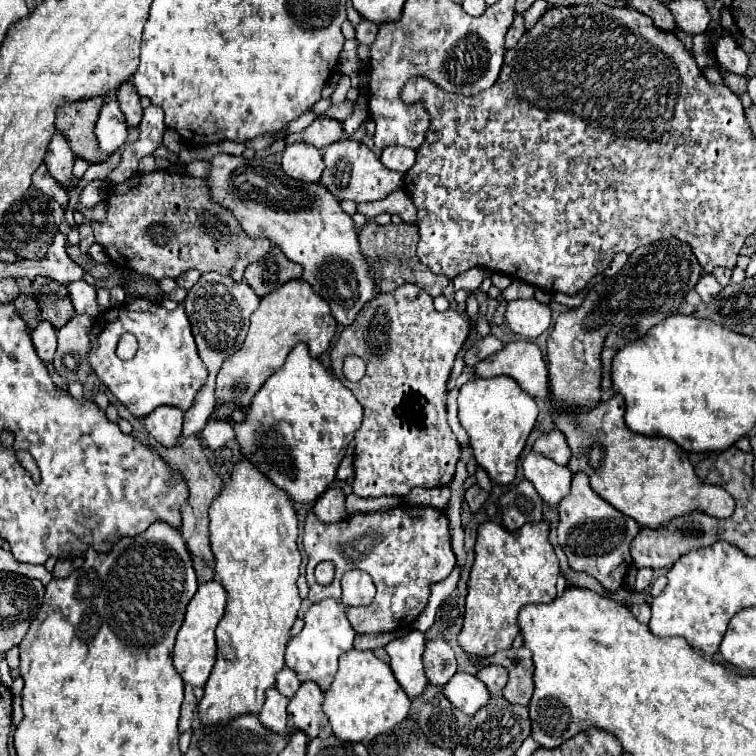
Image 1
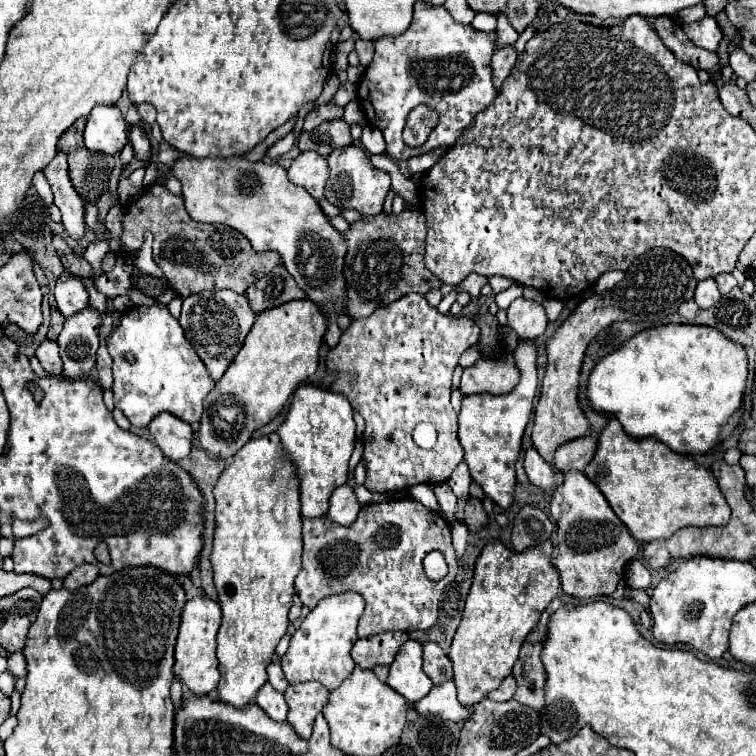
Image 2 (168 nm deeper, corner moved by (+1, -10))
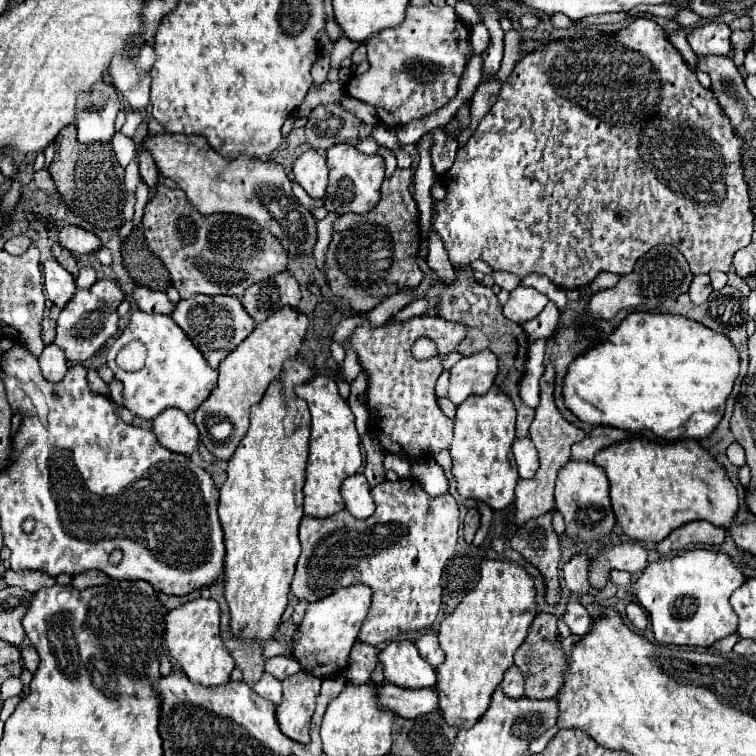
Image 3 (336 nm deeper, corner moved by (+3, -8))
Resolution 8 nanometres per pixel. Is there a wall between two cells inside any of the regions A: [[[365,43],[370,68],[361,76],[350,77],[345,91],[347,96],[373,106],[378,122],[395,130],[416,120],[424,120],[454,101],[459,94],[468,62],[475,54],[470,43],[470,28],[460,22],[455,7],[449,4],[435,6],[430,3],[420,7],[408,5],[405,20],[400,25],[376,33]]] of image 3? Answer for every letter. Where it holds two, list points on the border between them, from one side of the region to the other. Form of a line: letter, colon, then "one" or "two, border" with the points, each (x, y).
A: one

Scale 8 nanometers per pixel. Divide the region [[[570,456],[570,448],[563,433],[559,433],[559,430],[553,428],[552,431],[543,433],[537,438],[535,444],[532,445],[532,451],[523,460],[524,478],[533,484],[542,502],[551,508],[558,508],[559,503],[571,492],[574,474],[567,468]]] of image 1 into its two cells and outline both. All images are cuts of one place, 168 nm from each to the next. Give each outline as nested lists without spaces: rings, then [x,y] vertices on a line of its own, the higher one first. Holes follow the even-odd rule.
[[[554,428],[537,438],[535,444],[532,445],[532,452],[550,458],[563,466],[567,466],[571,456],[569,445],[567,445],[563,433],[559,433],[559,430]]]
[[[530,451],[523,460],[522,467],[524,478],[533,484],[547,506],[558,508],[559,503],[571,492],[574,474],[567,466]]]

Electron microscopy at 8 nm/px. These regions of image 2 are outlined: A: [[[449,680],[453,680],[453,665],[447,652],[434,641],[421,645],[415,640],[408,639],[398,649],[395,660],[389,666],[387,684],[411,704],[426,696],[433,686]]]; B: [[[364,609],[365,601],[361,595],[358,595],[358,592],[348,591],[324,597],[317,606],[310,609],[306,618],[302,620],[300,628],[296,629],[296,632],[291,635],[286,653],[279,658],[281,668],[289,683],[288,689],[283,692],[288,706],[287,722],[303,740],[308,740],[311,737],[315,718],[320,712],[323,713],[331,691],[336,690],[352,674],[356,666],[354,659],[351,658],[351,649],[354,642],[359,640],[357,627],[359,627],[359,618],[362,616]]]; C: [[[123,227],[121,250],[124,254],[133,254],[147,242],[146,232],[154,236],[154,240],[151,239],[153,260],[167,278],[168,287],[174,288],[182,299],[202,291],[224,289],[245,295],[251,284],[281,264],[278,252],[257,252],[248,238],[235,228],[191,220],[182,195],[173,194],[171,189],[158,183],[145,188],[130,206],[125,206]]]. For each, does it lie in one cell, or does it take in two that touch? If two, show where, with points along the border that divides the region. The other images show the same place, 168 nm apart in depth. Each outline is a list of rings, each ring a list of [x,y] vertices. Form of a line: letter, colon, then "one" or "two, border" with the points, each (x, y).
A: two, border (422, 645), (422, 668), (434, 685)
B: two, border (289, 684), (316, 680), (330, 691)
C: one

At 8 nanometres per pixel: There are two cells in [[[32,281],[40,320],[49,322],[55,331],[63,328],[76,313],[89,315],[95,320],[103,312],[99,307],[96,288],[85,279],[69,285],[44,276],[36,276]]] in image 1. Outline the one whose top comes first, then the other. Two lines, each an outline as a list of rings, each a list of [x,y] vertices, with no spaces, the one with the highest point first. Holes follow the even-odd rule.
[[[36,276],[32,281],[32,292],[39,304],[40,320],[46,320],[55,331],[59,331],[76,314],[68,285],[44,276]]]
[[[85,279],[76,280],[68,285],[75,313],[89,315],[94,320],[100,313],[102,308],[99,307],[96,288],[87,283]]]

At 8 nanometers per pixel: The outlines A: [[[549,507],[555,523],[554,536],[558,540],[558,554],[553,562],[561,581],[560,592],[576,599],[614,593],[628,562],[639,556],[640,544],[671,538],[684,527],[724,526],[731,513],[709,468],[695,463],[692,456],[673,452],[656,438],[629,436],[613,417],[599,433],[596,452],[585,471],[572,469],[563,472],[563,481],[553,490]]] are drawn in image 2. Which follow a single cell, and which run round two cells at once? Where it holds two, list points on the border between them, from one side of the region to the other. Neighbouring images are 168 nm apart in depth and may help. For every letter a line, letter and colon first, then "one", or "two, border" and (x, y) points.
A: two, border (585, 471), (585, 475), (600, 490), (613, 513), (640, 543)

